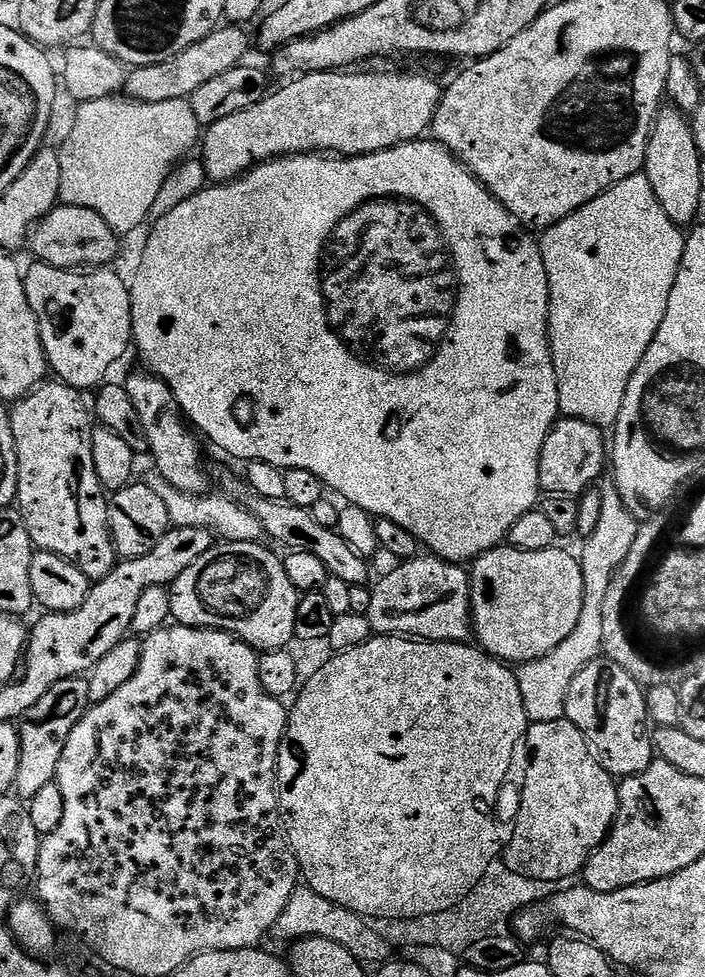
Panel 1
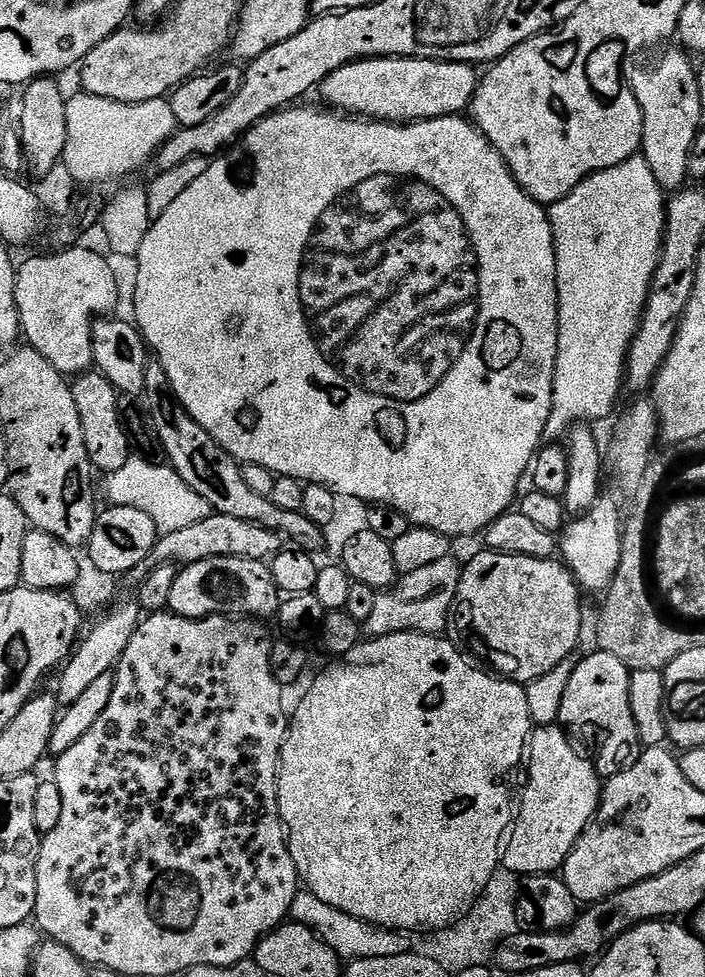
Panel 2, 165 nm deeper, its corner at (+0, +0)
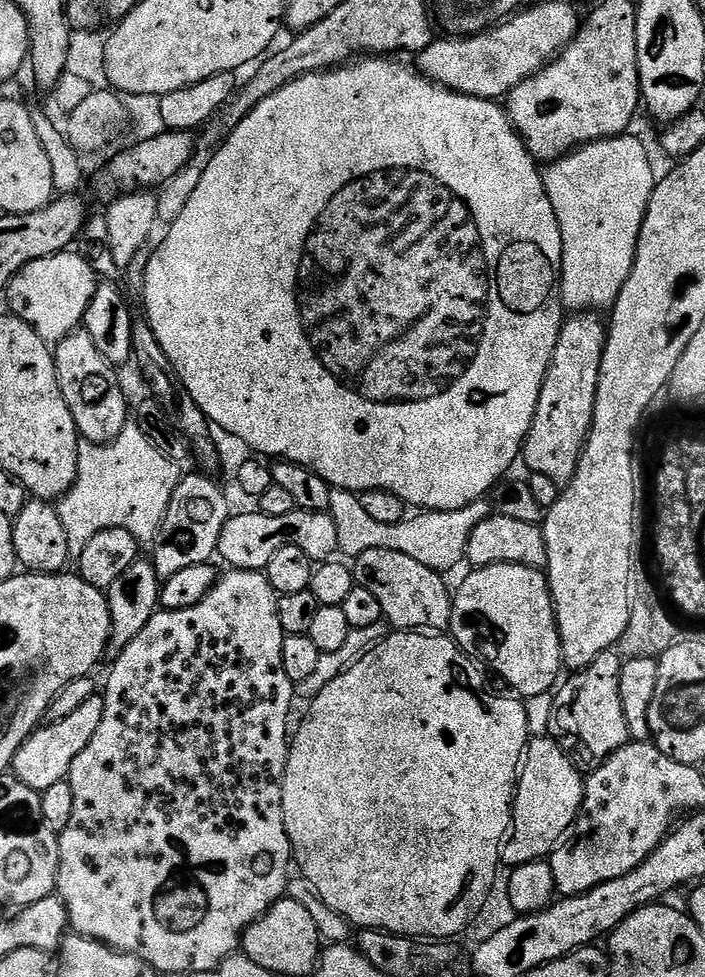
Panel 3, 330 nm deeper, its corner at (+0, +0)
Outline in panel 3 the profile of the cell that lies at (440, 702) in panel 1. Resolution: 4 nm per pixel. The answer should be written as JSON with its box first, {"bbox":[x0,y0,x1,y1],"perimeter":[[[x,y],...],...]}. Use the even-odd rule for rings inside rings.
{"bbox":[282,630,530,942],"perimeter":[[[396,630],[379,644],[372,645],[345,672],[338,674],[334,682],[311,697],[309,704],[312,705],[300,729],[291,733],[282,782],[282,814],[294,864],[300,867],[299,875],[310,882],[318,898],[322,898],[330,910],[346,918],[349,925],[356,927],[357,924],[360,930],[387,932],[389,936],[448,942],[448,932],[457,932],[460,924],[468,924],[468,916],[474,915],[476,908],[484,904],[484,892],[488,892],[488,884],[492,884],[492,864],[496,864],[496,843],[508,835],[512,826],[516,782],[530,737],[524,704],[512,694],[495,696],[487,692],[483,674],[447,635]]]}

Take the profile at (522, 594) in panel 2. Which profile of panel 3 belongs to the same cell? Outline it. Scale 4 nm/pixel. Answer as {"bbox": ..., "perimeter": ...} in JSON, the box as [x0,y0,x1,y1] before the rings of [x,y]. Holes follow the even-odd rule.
{"bbox":[451,564,564,698],"perimeter":[[[517,564],[472,568],[469,573],[469,576],[461,582],[460,589],[455,589],[452,598],[451,639],[455,640],[465,656],[479,662],[485,669],[493,668],[513,688],[509,689],[517,697],[527,698],[552,692],[561,679],[564,655],[547,575],[541,569]]]}

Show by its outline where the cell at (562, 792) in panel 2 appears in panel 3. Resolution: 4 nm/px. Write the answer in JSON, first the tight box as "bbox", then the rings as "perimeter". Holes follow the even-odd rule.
{"bbox":[504,736,585,869],"perimeter":[[[551,736],[529,739],[512,802],[512,826],[508,833],[512,842],[504,846],[504,858],[511,869],[532,860],[551,857],[580,812],[584,801],[584,781],[585,777],[576,763]]]}

